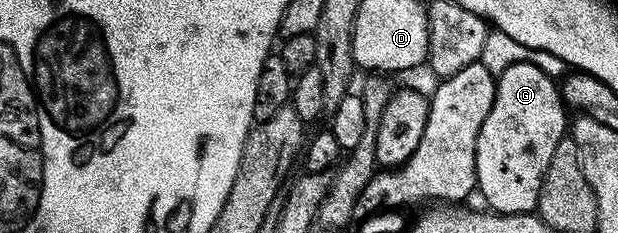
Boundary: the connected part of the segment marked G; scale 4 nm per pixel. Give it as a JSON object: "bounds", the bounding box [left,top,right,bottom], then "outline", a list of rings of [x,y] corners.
{"bounds":[475,62,569,214],"outline":[[[528,62],[513,64],[498,75],[493,108],[481,124],[475,149],[475,185],[494,213],[530,214],[538,207],[539,193],[543,187],[543,177],[549,168],[549,160],[553,160],[557,144],[569,130],[568,111],[555,80],[552,75],[541,72],[541,68]]]}

